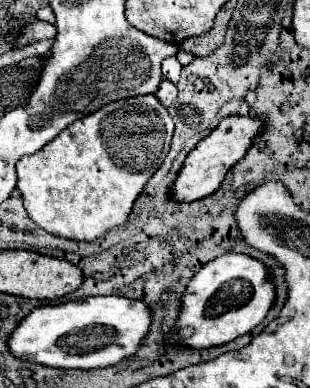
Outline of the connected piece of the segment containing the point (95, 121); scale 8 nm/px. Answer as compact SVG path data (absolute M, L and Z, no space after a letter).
M155 95L129 97L113 101L97 109L95 113L81 117L67 129L63 129L53 141L49 141L35 155L25 155L17 161L17 189L25 201L29 217L45 231L73 239L73 241L95 241L109 229L123 225L131 213L135 199L141 195L143 185L149 181L153 171L163 163L169 153L173 135L173 119L167 109L157 101Z

